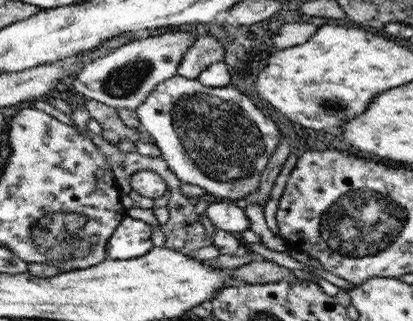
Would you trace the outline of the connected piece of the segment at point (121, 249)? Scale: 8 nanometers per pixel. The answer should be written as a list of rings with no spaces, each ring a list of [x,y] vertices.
[[[128,215],[123,217],[105,244],[106,258],[127,260],[140,257],[153,248],[151,233],[150,226],[145,222]]]

